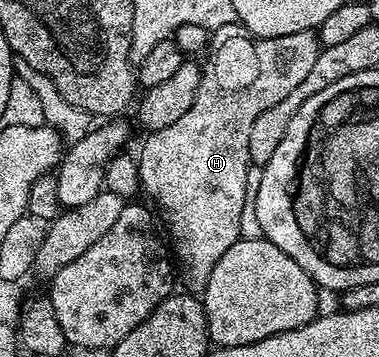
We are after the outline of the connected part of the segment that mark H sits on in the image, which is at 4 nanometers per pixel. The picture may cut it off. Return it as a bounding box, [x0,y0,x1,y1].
[136,22,320,293]

